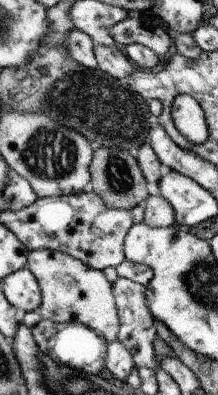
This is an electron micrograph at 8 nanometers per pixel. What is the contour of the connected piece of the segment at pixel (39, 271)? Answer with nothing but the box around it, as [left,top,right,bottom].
[26,249,122,344]

